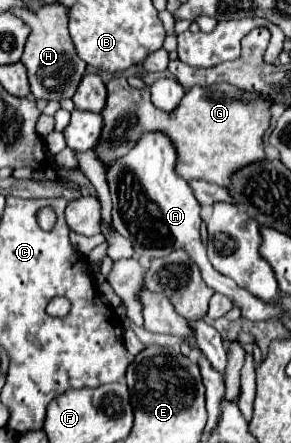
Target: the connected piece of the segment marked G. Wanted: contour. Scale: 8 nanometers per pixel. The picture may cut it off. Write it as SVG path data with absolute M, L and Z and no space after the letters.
M114 76L106 88L108 100L104 112L114 112L114 116L104 116L102 138L96 146L96 154L104 162L124 156L142 132L152 130L160 130L172 138L178 148L176 172L186 180L206 180L228 188L230 176L238 168L266 158L262 138L270 128L272 100L258 96L258 92L242 92L232 84L212 84L210 88L194 86L186 92L174 112L164 112L152 104L148 88L136 90L122 76Z

